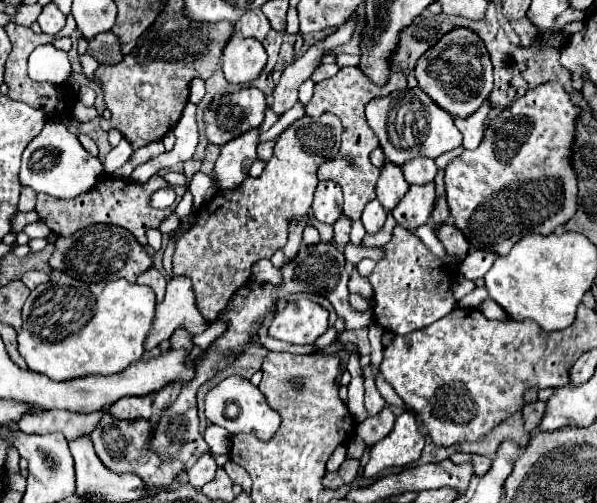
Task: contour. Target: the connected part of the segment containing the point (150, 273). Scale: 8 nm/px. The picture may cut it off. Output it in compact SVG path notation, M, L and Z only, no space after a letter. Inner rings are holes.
M151 268L151 270L147 270L145 274L141 274L139 278L137 278L137 284L143 284L143 286L149 286L153 292L155 292L155 298L157 298L157 302L161 302L163 300L163 296L165 296L165 276L161 274L161 272L157 272L155 268Z

